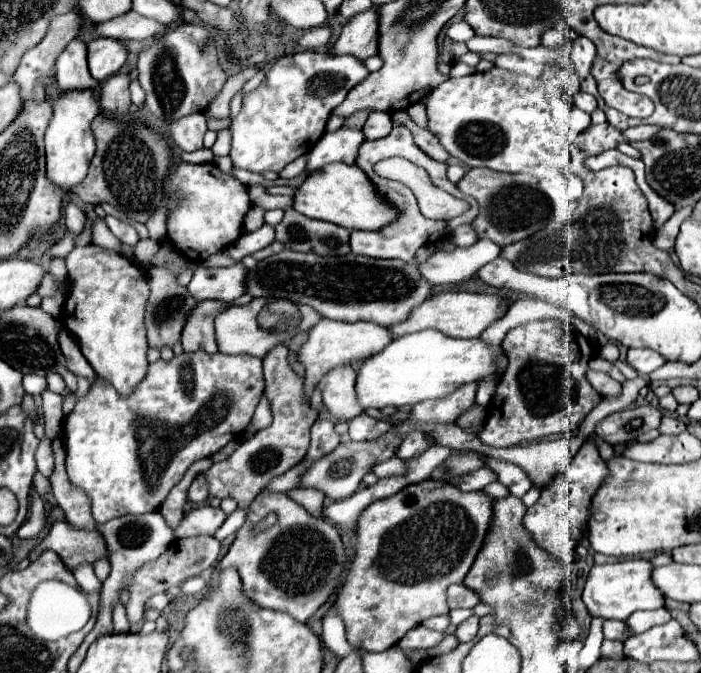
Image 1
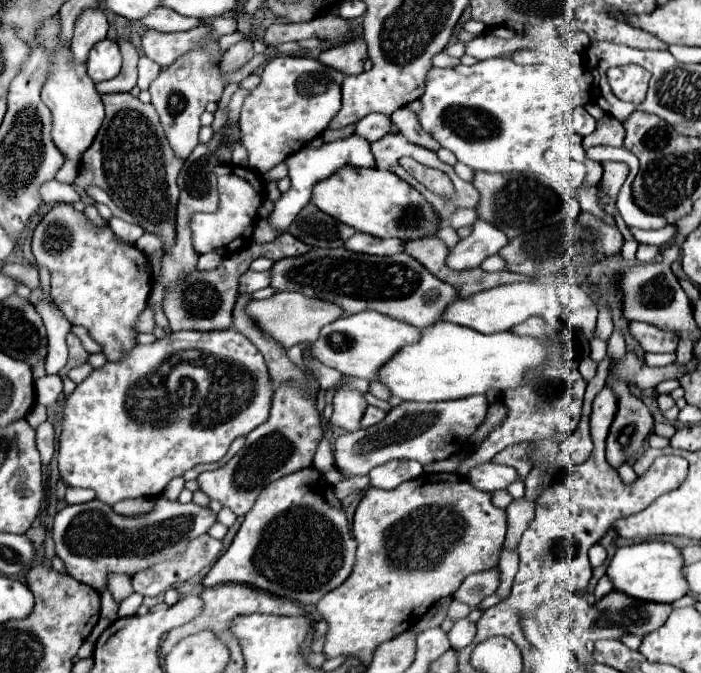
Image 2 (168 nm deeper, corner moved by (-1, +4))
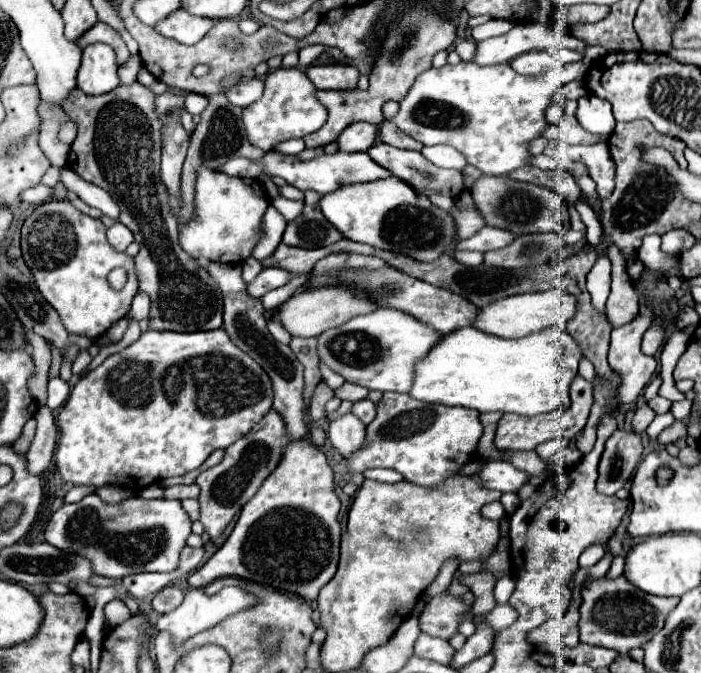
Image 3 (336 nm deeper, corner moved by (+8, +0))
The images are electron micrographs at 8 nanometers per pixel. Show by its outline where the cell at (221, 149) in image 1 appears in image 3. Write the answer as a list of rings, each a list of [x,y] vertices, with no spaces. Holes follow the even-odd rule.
[[[254,78],[254,82],[242,82],[242,84],[236,84],[228,90],[228,100],[230,104],[234,106],[248,106],[252,102],[256,102],[264,92],[264,80],[260,78]]]

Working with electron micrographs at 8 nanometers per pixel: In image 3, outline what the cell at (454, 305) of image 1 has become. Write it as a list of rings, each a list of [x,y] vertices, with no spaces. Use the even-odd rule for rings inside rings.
[[[554,288],[554,290],[546,290],[546,292],[534,292],[534,294],[516,294],[516,296],[492,302],[490,306],[486,306],[478,312],[474,326],[482,328],[484,332],[494,334],[494,336],[522,338],[532,332],[540,332],[548,326],[566,326],[574,318],[576,312],[578,312],[578,298],[574,294],[570,294],[568,290]]]

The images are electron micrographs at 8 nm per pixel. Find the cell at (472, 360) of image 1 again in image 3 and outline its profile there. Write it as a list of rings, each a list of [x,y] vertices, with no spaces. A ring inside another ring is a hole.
[[[552,326],[550,330],[540,330],[538,334],[530,334],[526,338],[518,338],[518,340],[498,338],[494,334],[486,334],[478,328],[462,328],[462,330],[454,330],[454,332],[446,334],[442,338],[442,342],[438,342],[438,346],[434,346],[434,350],[430,350],[430,354],[426,354],[426,358],[422,358],[422,362],[418,362],[418,374],[414,378],[414,386],[410,390],[410,396],[416,398],[416,400],[432,402],[432,404],[474,408],[478,412],[514,412],[514,414],[520,414],[520,416],[536,416],[536,414],[544,414],[544,412],[558,412],[558,410],[570,408],[570,384],[578,374],[578,364],[580,364],[582,358],[584,358],[584,352],[582,352],[580,344],[568,334],[568,330],[564,326]]]

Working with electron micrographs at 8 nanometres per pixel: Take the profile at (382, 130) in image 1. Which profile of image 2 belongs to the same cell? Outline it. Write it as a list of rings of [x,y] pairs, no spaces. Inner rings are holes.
[[[367,114],[363,120],[357,122],[355,132],[359,136],[363,136],[369,142],[375,142],[379,138],[383,138],[387,132],[391,130],[391,118],[385,114]]]

